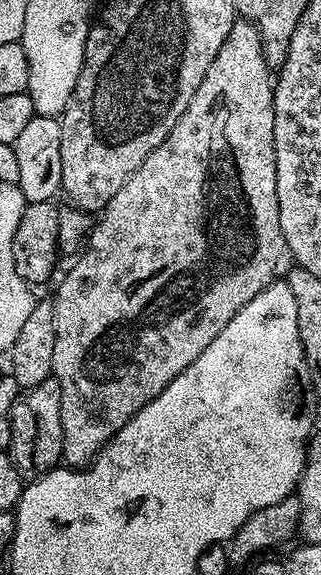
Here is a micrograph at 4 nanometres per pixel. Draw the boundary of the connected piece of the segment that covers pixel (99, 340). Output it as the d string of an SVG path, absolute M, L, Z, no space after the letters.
M237 21L233 25L233 29L229 29L229 37L225 37L225 45L221 45L221 49L217 49L217 57L213 57L213 65L209 65L209 73L205 73L205 81L201 81L201 85L197 85L197 93L193 93L193 101L189 101L189 109L185 109L185 113L181 113L181 121L177 121L177 125L173 125L173 133L169 133L169 137L165 137L165 141L161 141L161 145L157 149L153 149L153 153L149 153L149 157L145 157L145 161L141 161L141 169L137 169L137 173L133 173L133 177L129 177L129 181L125 181L125 185L121 185L121 189L117 189L117 193L113 196L113 201L109 201L109 205L103 207L97 222L91 228L91 234L88 235L85 240L85 246L82 248L81 254L74 260L76 263L68 269L67 276L60 281L59 288L56 289L55 296L53 296L57 341L53 341L53 369L51 370L51 373L54 379L59 382L59 388L61 389L61 429L63 430L62 462L66 464L66 466L76 469L82 469L88 466L91 460L98 455L99 450L101 450L101 448L103 448L104 445L106 445L140 409L142 409L142 407L149 405L149 401L153 401L153 397L157 397L157 393L161 393L161 389L165 389L165 385L169 385L169 381L173 381L173 377L177 377L177 373L189 369L189 365L193 365L193 361L197 361L197 357L201 357L201 353L205 353L209 341L213 341L213 337L217 337L217 333L221 333L221 329L225 329L225 325L229 325L229 321L233 321L233 317L236 313L245 305L249 305L249 301L253 301L253 297L257 297L257 293L261 293L265 290L265 288L267 288L276 278L275 270L278 269L279 262L282 261L283 255L285 259L285 244L283 242L283 234L281 233L279 210L277 209L277 161L275 160L275 142L273 141L274 120L275 84L273 82L273 69L265 61L265 57L263 56L263 39L260 37L259 31L253 24L246 21Z

